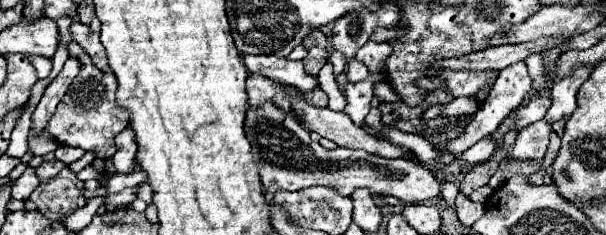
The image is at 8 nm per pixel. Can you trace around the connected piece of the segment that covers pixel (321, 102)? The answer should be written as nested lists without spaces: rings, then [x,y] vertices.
[[[318,87],[316,91],[310,91],[310,93],[304,93],[304,97],[308,99],[308,103],[312,103],[312,105],[316,105],[316,107],[326,107],[328,105],[328,97],[326,97],[326,93]]]

